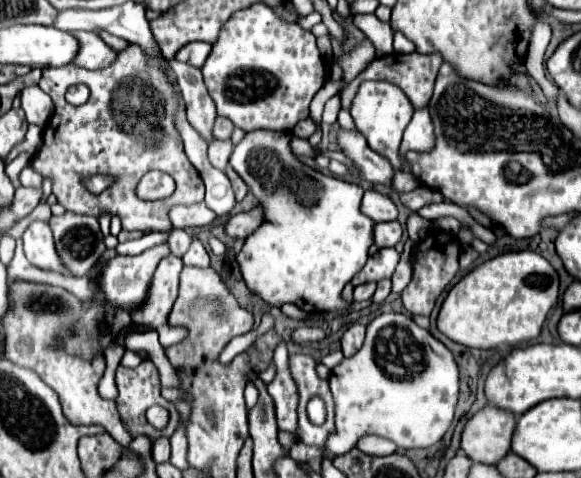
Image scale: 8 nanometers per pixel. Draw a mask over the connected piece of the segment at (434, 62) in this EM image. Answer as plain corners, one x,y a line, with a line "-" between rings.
411,52
411,54
389,54
389,56
383,56
383,58
375,58
375,60
343,90
343,94
341,94
343,108
349,110
353,98
355,98
355,94
357,94
357,90
359,90
359,82
363,82
363,80
383,80
383,82
391,82
391,84
399,86
399,88
407,94
407,98
409,98
409,102
413,104
413,108
415,108
415,110
421,110
421,108
427,106
427,102
429,102
429,98
431,98
431,94
433,94
435,76
437,76
437,70
439,70
441,64
443,64
443,62
441,62
441,56
439,56
439,54
429,54
429,56
425,56
425,54

